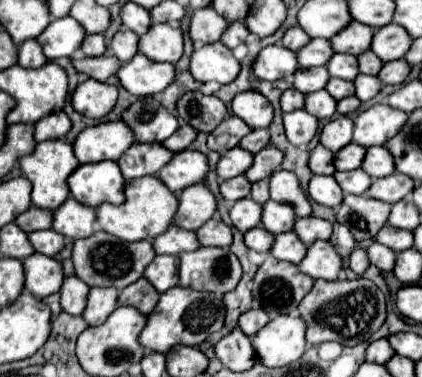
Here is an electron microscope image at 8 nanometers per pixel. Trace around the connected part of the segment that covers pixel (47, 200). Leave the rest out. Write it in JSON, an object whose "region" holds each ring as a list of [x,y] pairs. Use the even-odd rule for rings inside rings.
{"region":[[[48,140],[48,142],[40,142],[34,150],[34,154],[20,158],[20,170],[22,176],[26,176],[34,190],[32,190],[32,204],[38,208],[46,208],[46,210],[56,210],[68,196],[70,196],[70,188],[68,188],[68,176],[80,166],[80,162],[74,156],[74,148],[72,144],[68,144],[66,140]]]}

